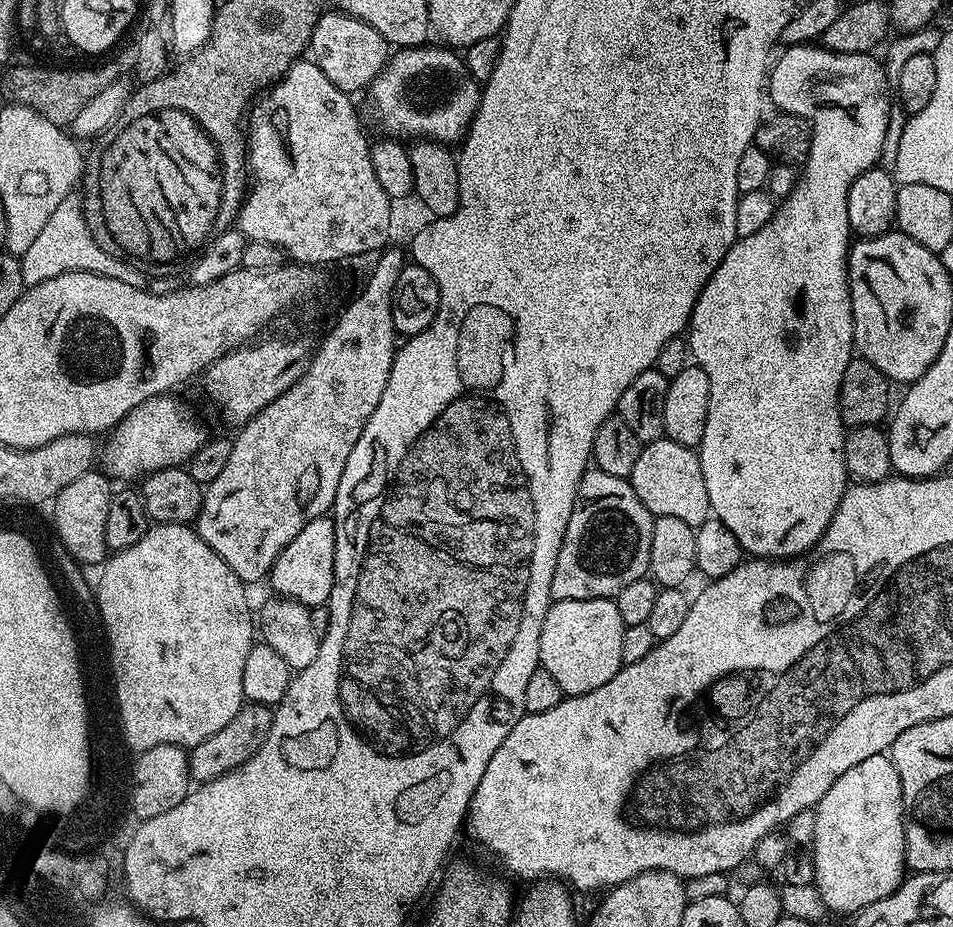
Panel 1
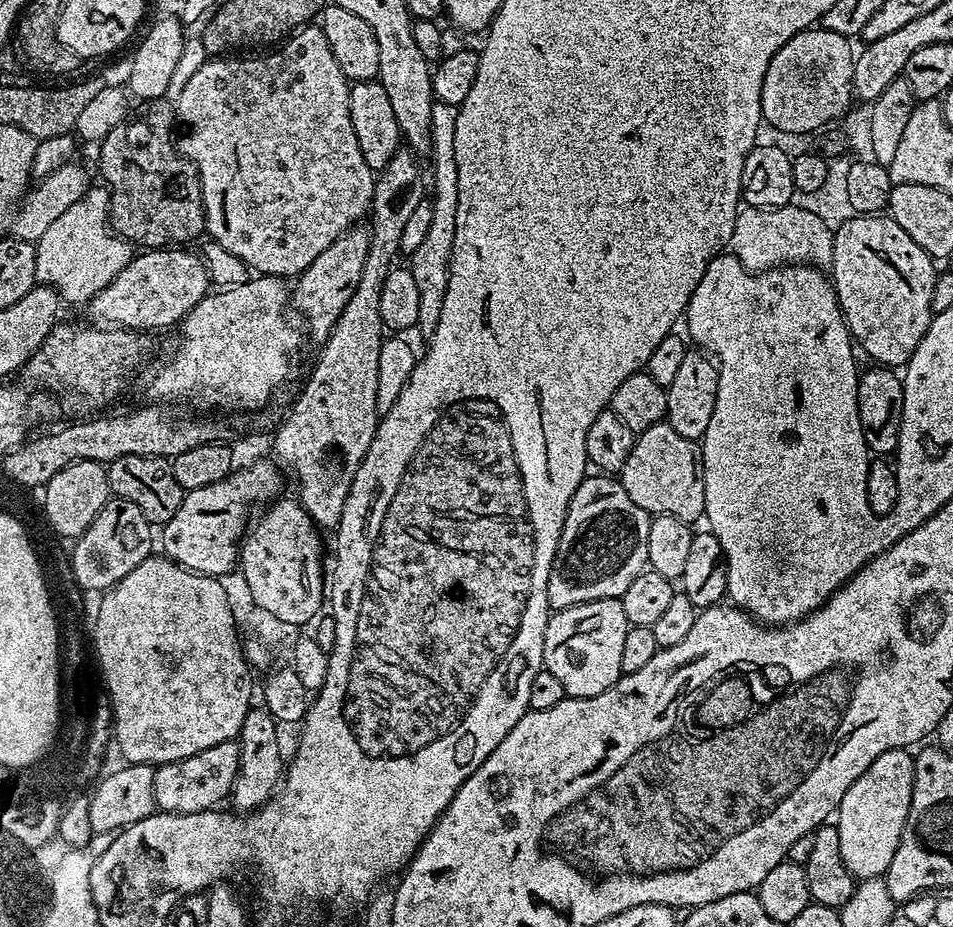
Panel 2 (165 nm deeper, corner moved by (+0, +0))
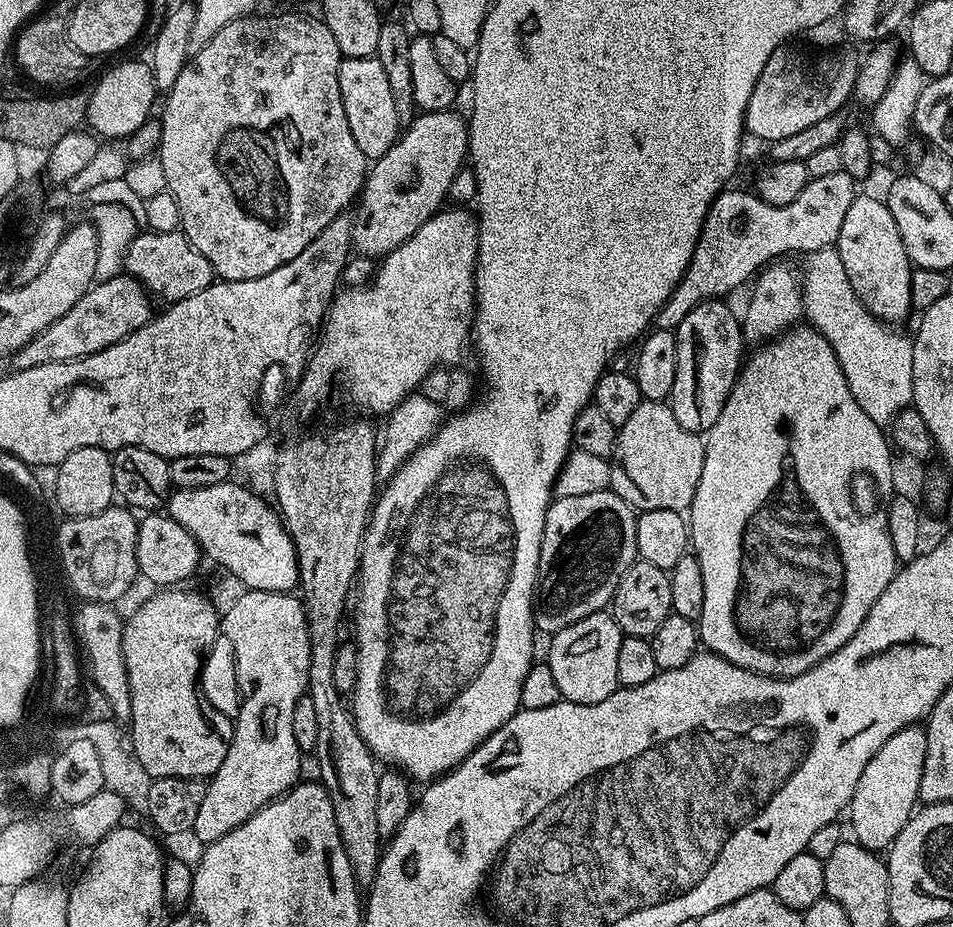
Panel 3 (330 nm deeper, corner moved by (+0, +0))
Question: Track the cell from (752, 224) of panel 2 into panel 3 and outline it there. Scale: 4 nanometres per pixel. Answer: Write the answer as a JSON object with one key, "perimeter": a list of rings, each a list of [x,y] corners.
{"perimeter":[[[835,247],[823,248],[817,252],[807,253],[803,257],[802,279],[804,281],[804,316],[807,323],[817,328],[830,342],[842,372],[846,374],[846,386],[850,386],[850,394],[854,394],[854,402],[866,410],[870,419],[881,426],[891,425],[893,418],[903,408],[912,404],[914,394],[914,350],[911,339],[899,332],[899,327],[880,320],[861,302],[858,294],[854,294],[854,286],[850,286],[850,277],[846,274],[846,266],[842,266],[842,258]]]}

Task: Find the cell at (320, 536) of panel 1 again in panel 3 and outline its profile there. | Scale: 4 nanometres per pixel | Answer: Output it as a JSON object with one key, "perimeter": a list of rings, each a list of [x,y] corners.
{"perimeter":[[[229,479],[218,486],[202,486],[202,490],[175,489],[168,497],[166,512],[178,526],[190,530],[207,559],[209,556],[230,575],[237,576],[245,589],[292,592],[300,582],[294,542],[277,509],[263,498],[251,487],[243,488]]]}

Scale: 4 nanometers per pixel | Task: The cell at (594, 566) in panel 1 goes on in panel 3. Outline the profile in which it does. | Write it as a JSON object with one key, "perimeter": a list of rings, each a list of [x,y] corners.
{"perimeter":[[[611,490],[577,497],[559,497],[548,505],[540,565],[536,575],[538,585],[538,607],[534,612],[534,628],[537,633],[555,634],[595,612],[605,611],[611,605],[622,574],[636,563],[636,517],[632,505]]]}

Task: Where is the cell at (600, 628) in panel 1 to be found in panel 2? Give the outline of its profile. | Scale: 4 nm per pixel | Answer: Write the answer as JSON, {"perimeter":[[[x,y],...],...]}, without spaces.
{"perimeter":[[[619,599],[595,600],[553,611],[544,631],[543,671],[562,682],[565,697],[581,700],[610,690],[622,675],[622,646],[629,630]]]}

